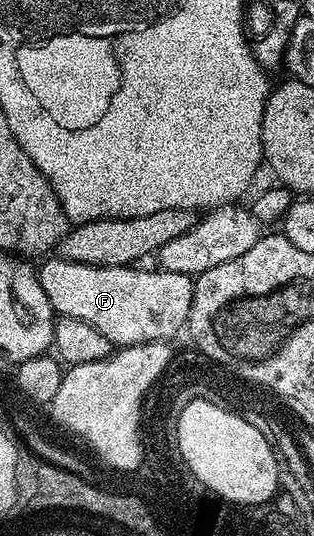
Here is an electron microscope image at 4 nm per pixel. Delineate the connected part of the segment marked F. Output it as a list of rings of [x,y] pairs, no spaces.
[[[49,257],[42,267],[39,267],[39,278],[43,287],[43,293],[47,295],[47,301],[51,301],[54,312],[58,316],[66,315],[67,317],[75,317],[79,321],[87,321],[87,325],[91,325],[95,329],[99,329],[99,333],[103,333],[103,337],[109,339],[110,344],[116,345],[118,348],[134,347],[137,343],[164,343],[173,341],[177,334],[186,330],[189,321],[189,310],[191,309],[191,297],[193,296],[193,279],[183,273],[171,273],[170,271],[162,271],[154,269],[154,271],[140,271],[140,266],[126,265],[124,267],[92,267],[86,263],[72,263],[60,257]]]

